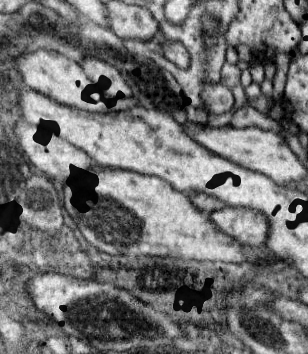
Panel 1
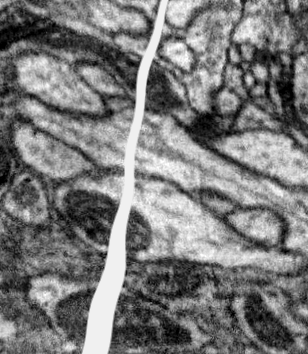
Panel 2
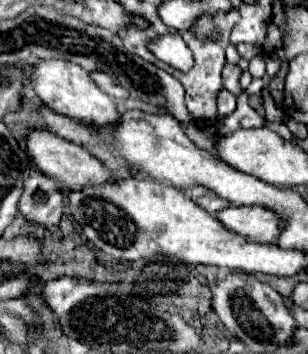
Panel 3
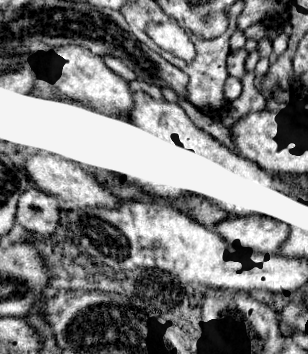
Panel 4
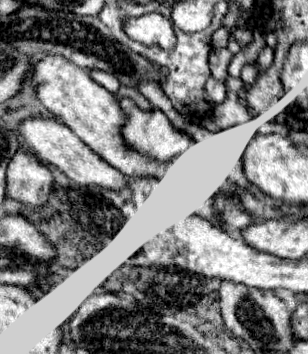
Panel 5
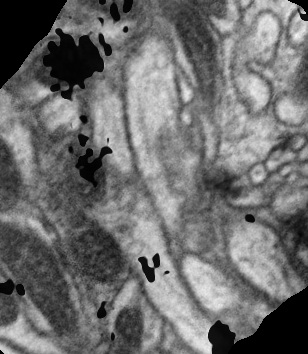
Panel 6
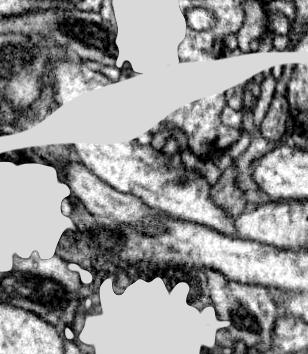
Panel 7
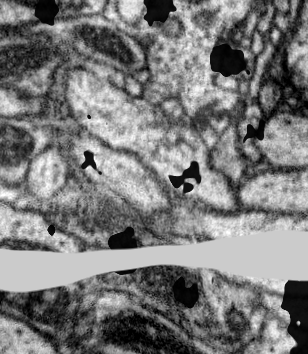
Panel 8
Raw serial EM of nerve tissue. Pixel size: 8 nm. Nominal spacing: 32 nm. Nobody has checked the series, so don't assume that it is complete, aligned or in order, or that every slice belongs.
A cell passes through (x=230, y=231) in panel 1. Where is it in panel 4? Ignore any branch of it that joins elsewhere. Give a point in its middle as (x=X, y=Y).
(x=259, y=234)

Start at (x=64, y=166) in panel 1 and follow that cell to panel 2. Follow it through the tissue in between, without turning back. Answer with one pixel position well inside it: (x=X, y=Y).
(x=50, y=158)

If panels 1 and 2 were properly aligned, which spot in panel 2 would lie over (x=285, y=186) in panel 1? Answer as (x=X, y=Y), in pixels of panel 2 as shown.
(x=297, y=189)

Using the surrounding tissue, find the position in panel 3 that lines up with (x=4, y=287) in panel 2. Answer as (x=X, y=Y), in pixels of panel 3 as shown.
(x=15, y=289)

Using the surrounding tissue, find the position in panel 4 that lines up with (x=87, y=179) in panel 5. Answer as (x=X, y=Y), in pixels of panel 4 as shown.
(x=89, y=205)

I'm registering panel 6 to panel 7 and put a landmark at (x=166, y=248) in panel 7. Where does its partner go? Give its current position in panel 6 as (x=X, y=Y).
(x=120, y=224)

